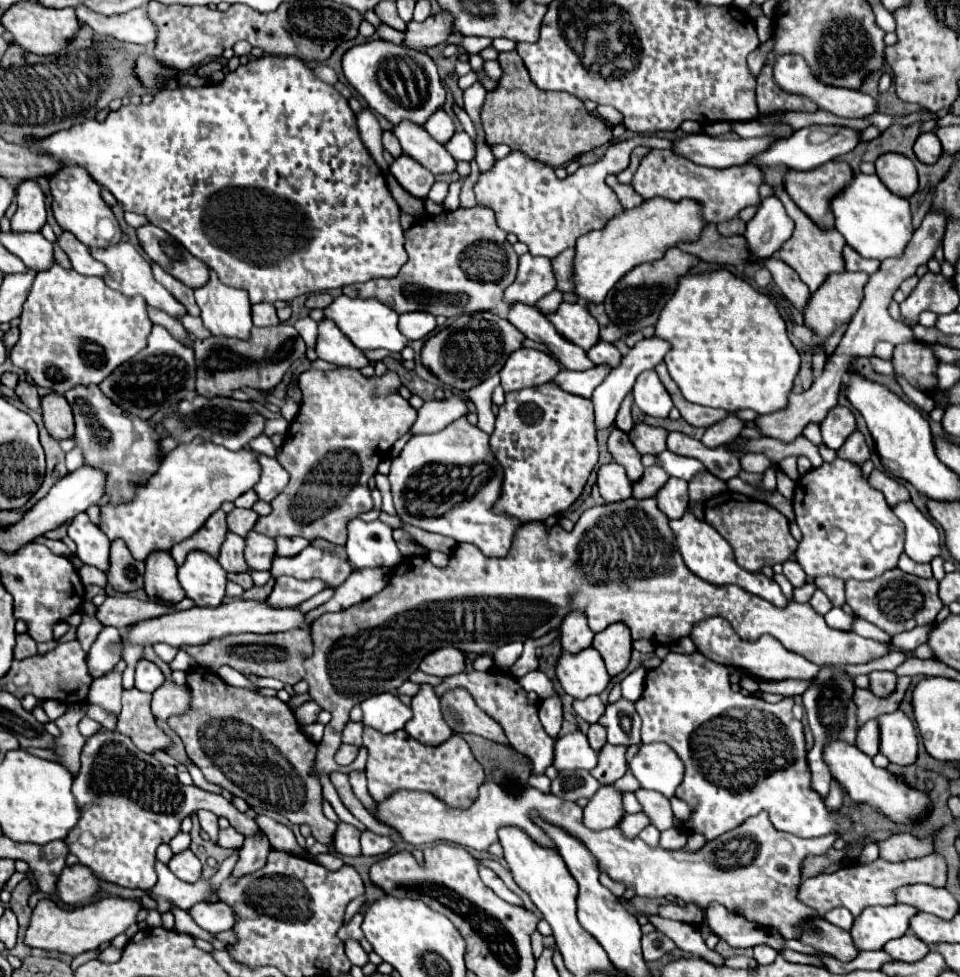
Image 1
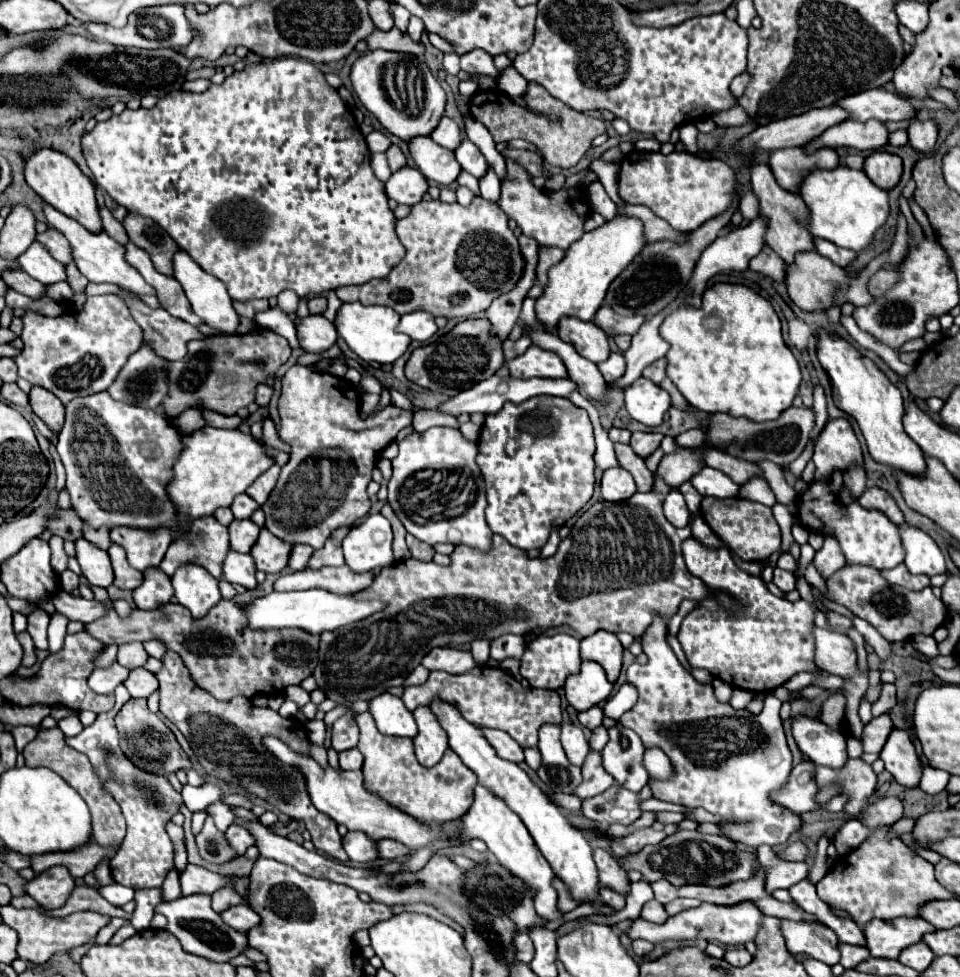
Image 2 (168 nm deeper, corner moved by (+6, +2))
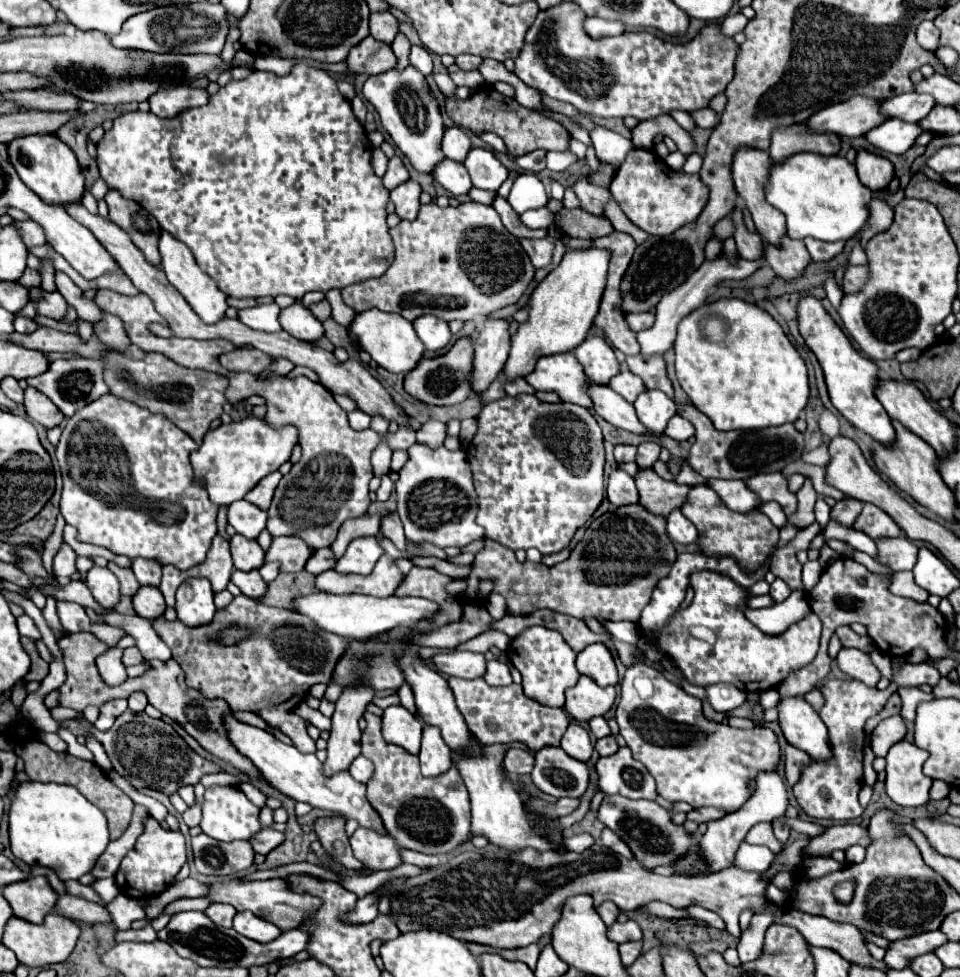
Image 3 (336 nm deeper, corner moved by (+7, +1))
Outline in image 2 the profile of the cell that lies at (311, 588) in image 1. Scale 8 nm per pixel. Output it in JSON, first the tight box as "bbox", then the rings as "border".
{"bbox":[275,564,373,594],"border":[[[347,564],[331,568],[307,568],[293,574],[281,574],[275,582],[275,590],[289,592],[289,590],[313,590],[313,588],[325,588],[329,592],[337,594],[355,594],[373,584],[373,572],[353,572]]]}

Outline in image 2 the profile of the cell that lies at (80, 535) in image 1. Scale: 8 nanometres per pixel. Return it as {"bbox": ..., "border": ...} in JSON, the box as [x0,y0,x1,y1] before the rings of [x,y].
{"bbox":[75,540,113,588],"border":[[[77,540],[75,548],[77,548],[79,566],[83,570],[83,576],[89,580],[89,584],[109,588],[113,584],[113,570],[107,552],[95,548],[87,540]]]}

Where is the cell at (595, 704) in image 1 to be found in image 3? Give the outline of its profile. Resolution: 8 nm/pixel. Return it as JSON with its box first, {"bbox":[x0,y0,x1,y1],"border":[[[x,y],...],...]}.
{"bbox":[588,717,610,739],"border":[[[594,717],[592,721],[588,721],[588,727],[590,727],[590,733],[592,733],[596,739],[610,735],[610,727],[608,727],[608,723],[606,723],[604,717]]]}

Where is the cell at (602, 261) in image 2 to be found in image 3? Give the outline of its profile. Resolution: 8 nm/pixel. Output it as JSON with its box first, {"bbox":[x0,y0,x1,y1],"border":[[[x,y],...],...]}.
{"bbox":[504,247,610,379],"border":[[[598,247],[570,249],[564,253],[560,265],[534,289],[528,321],[518,327],[516,335],[512,335],[510,357],[504,367],[504,375],[508,379],[528,375],[538,357],[572,351],[586,339],[606,287],[610,257],[608,249],[604,251]]]}

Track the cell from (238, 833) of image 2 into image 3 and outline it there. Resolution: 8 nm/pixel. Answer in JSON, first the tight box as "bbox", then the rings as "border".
{"bbox":[248,827,284,855],"border":[[[272,827],[268,829],[262,829],[260,833],[256,833],[256,837],[252,837],[252,841],[248,841],[252,845],[252,849],[256,853],[262,853],[266,855],[268,851],[272,851],[276,845],[280,845],[284,841],[284,833],[280,831],[274,831]]]}

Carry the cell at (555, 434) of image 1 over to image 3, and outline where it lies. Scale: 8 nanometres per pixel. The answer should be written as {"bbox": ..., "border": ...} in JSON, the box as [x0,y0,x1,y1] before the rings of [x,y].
{"bbox":[468,395,604,555],"border":[[[516,395],[516,397],[504,397],[500,401],[492,401],[486,405],[486,409],[482,409],[482,413],[478,415],[478,433],[474,435],[470,447],[468,447],[468,463],[472,467],[472,475],[474,475],[474,487],[476,493],[480,497],[480,511],[476,517],[476,523],[482,525],[486,529],[486,537],[498,541],[500,545],[518,551],[518,549],[538,549],[542,555],[550,555],[556,553],[560,549],[564,549],[570,539],[574,537],[576,529],[580,525],[584,525],[592,513],[598,509],[600,501],[604,499],[604,445],[602,445],[602,431],[594,419],[594,415],[580,405],[574,403],[542,403],[540,399],[536,399],[536,395]]]}

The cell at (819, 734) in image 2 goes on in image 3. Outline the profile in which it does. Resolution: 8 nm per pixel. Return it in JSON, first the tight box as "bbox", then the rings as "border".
{"bbox":[778,697,828,757],"border":[[[790,697],[782,699],[778,703],[778,721],[782,727],[782,733],[790,745],[796,749],[806,751],[810,757],[828,757],[828,729],[824,729],[824,721],[820,721],[820,715],[802,699],[802,697]]]}

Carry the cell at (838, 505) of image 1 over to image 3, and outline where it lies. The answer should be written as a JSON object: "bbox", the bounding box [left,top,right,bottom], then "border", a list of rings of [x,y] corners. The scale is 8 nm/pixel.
{"bbox":[874,537,918,571],"border":[[[882,537],[880,541],[876,541],[876,549],[878,555],[874,557],[874,561],[888,571],[910,571],[916,563],[918,547],[908,537]]]}

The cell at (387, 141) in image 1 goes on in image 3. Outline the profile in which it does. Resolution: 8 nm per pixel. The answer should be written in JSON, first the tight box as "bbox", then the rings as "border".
{"bbox":[382,155,408,189],"border":[[[394,155],[394,157],[390,159],[388,171],[386,171],[386,175],[384,175],[382,179],[384,179],[384,187],[386,187],[386,189],[394,189],[394,187],[398,187],[400,183],[408,181],[408,169],[404,167],[404,163],[402,163],[402,159],[400,159],[398,155]]]}

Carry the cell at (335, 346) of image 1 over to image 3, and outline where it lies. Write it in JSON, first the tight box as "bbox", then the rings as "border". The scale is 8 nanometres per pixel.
{"bbox":[280,303,324,341],"border":[[[294,303],[280,311],[280,323],[284,331],[288,331],[292,337],[302,341],[318,341],[324,335],[322,323],[312,317],[312,313],[302,307],[302,303]]]}

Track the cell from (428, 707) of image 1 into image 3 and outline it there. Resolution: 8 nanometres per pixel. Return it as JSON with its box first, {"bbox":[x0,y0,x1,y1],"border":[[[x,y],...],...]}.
{"bbox":[420,723,452,777],"border":[[[424,723],[422,729],[422,749],[420,749],[420,765],[424,777],[434,777],[450,769],[452,765],[452,751],[440,737],[438,729]]]}

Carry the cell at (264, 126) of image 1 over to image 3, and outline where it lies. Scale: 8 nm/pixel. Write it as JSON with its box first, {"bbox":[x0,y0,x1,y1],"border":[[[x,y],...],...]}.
{"bbox":[96,65,394,299],"border":[[[294,65],[288,75],[276,75],[272,71],[254,69],[246,79],[230,81],[228,85],[220,87],[220,91],[212,95],[206,105],[180,111],[172,119],[156,117],[152,111],[122,113],[114,119],[114,125],[104,133],[100,145],[96,145],[96,163],[100,177],[106,181],[108,189],[116,189],[122,197],[136,201],[150,215],[154,215],[164,231],[182,241],[194,253],[198,267],[206,275],[210,275],[228,297],[288,295],[294,299],[302,299],[308,291],[326,293],[330,289],[344,289],[358,281],[380,277],[388,269],[386,265],[392,263],[394,241],[388,233],[386,223],[386,203],[390,199],[382,179],[376,177],[376,173],[372,173],[370,153],[372,145],[366,137],[366,131],[354,117],[350,101],[340,95],[336,81],[322,69],[310,65]]]}

